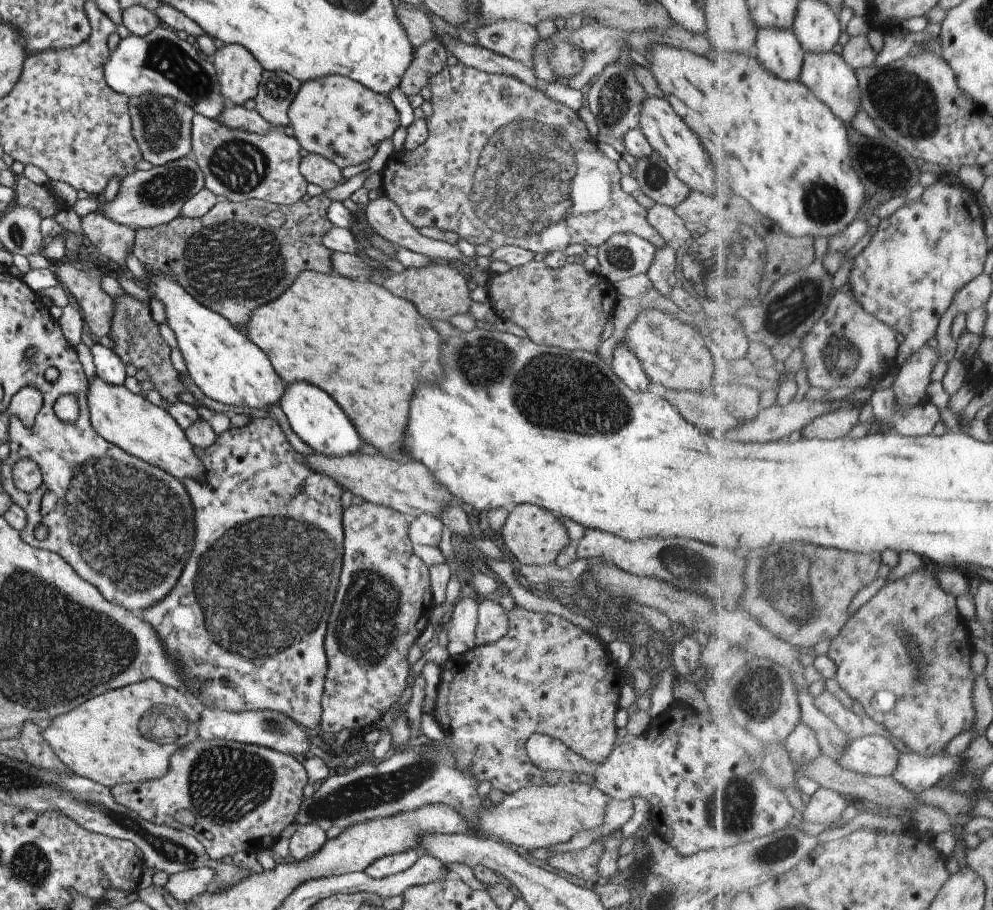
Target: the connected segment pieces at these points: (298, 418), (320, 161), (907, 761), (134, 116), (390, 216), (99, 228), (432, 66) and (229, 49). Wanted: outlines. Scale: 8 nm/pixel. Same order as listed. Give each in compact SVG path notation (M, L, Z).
M291 382L284 384L283 394L276 404L285 415L289 427L314 453L323 456L342 457L353 454L359 450L363 443L351 421L343 414L343 411L335 401L320 388L303 384L303 382Z
M307 153L305 157L301 157L298 170L307 183L315 184L323 191L337 186L342 177L338 166L315 153Z
M911 750L901 753L894 779L914 793L935 787L948 774L962 766L963 756L921 756Z
M141 94L127 102L131 120L131 136L135 138L143 160L153 166L173 162L190 153L190 128L193 110L169 96Z
M382 193L367 202L363 214L369 227L392 245L398 245L425 258L464 260L456 246L418 234L416 228L403 218L399 207Z
M89 212L79 220L84 235L101 256L117 266L125 265L125 254L132 252L134 230L111 222L99 212Z
M430 40L414 47L413 60L401 76L401 92L406 98L419 94L421 88L428 88L429 78L439 74L443 66L447 66L447 52L439 40Z
M237 43L226 44L216 48L210 60L219 92L229 105L243 105L245 100L255 98L263 68L249 50Z

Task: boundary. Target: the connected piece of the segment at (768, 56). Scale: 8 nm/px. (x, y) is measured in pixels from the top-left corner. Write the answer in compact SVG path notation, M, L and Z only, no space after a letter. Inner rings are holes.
M758 28L755 46L761 64L783 80L800 80L806 50L794 29Z

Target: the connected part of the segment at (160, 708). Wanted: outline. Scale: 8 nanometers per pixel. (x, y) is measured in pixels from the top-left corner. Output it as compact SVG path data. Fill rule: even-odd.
M149 679L129 684L125 688L103 692L101 696L93 696L87 702L82 702L81 706L73 708L67 714L54 716L42 724L41 738L67 766L70 774L88 778L110 789L116 784L147 782L161 778L169 768L167 762L173 750L197 738L197 722L199 712L189 706L183 690Z

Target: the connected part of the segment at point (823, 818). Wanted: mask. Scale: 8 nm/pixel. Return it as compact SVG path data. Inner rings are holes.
M820 787L805 806L804 820L811 824L832 823L845 815L847 798L836 790Z

